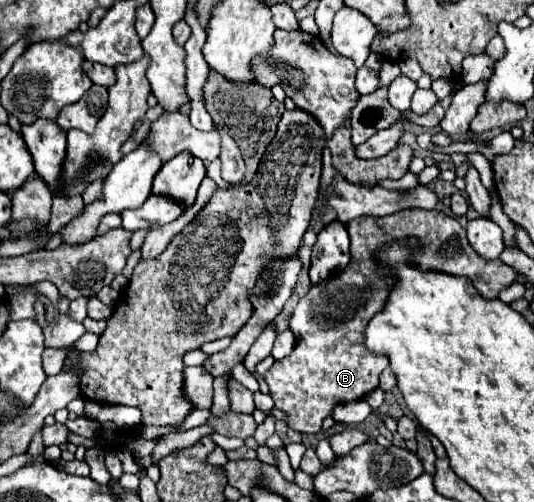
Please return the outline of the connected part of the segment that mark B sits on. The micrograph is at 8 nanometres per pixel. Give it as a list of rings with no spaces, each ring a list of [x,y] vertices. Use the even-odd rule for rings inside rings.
[[[402,210],[390,216],[358,216],[346,224],[350,234],[350,262],[344,270],[328,280],[312,284],[308,294],[300,298],[288,328],[296,338],[290,356],[276,360],[264,374],[276,408],[288,414],[286,422],[296,432],[314,434],[322,428],[324,418],[332,416],[336,404],[360,400],[378,388],[380,372],[390,364],[386,356],[378,356],[366,348],[364,332],[374,314],[382,312],[394,282],[394,272],[380,268],[376,256],[384,244],[400,238],[416,238],[420,250],[414,252],[414,266],[422,272],[446,272],[468,278],[476,292],[484,298],[496,298],[500,290],[516,280],[514,268],[502,260],[482,260],[468,244],[466,230],[456,218],[440,210]]]

